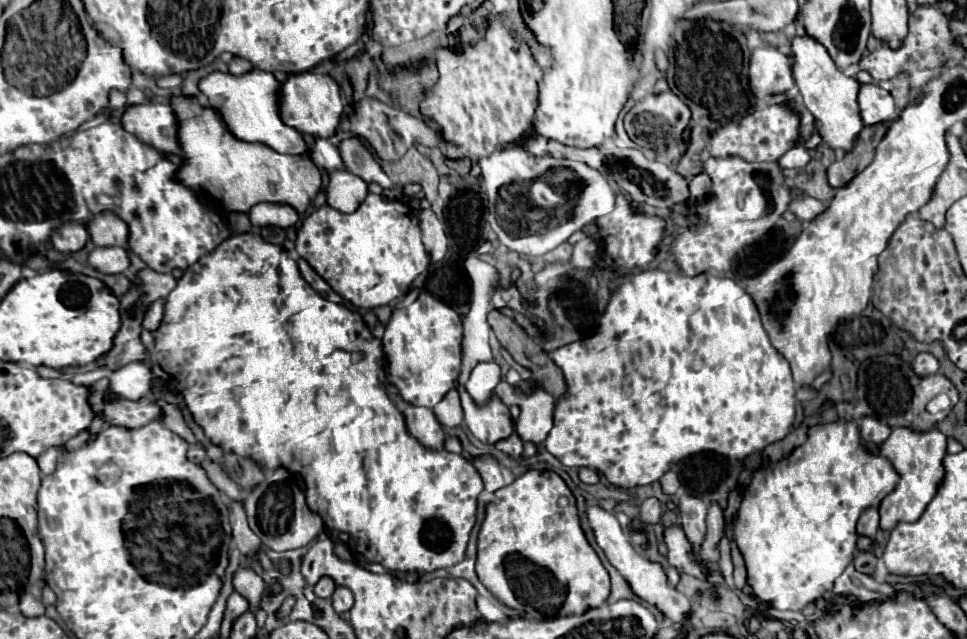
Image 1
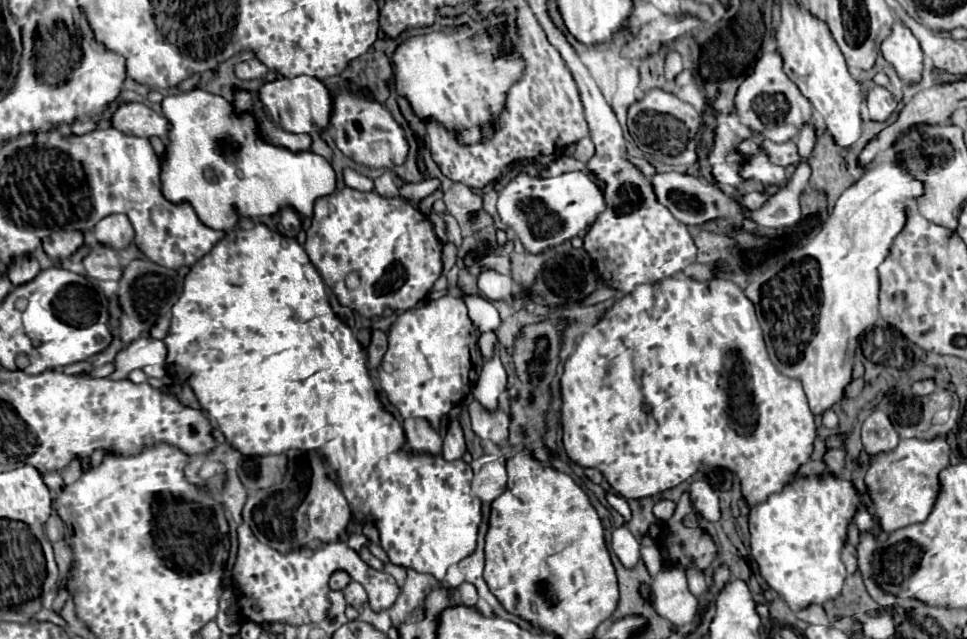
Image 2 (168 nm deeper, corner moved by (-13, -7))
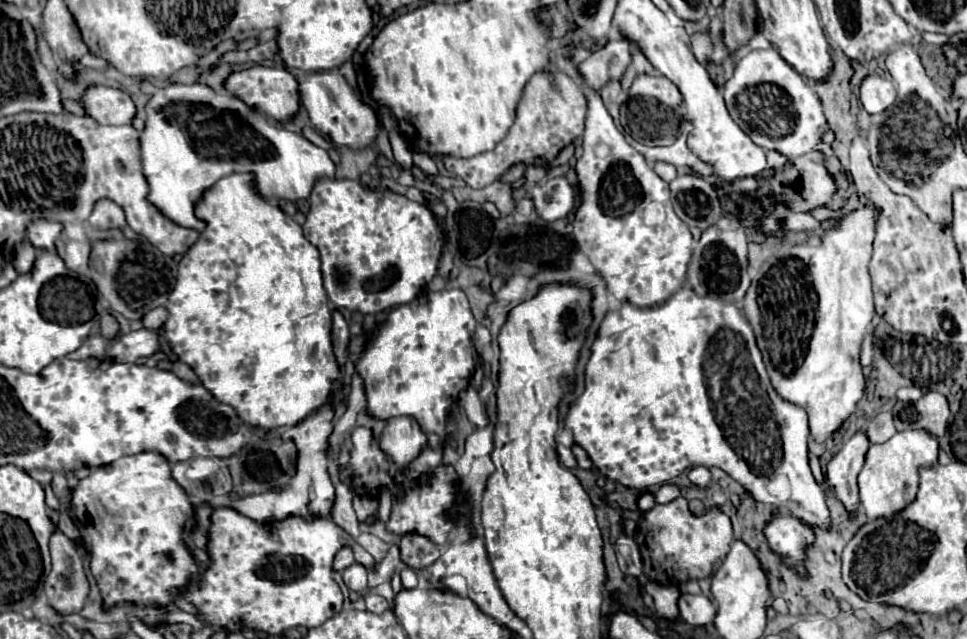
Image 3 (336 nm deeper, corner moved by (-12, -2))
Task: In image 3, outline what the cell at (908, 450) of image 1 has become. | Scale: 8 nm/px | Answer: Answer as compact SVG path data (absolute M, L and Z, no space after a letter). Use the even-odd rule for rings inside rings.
M925 430L897 432L887 442L873 444L867 450L867 460L859 474L859 498L869 520L891 518L893 514L909 506L919 490L919 468L929 468L937 464L937 452L937 438L933 438Z

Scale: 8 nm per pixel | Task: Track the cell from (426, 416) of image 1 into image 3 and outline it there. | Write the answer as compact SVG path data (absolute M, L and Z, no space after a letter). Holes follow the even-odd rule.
M397 416L389 418L381 434L381 450L399 466L407 468L427 446L427 434L417 426L415 418Z

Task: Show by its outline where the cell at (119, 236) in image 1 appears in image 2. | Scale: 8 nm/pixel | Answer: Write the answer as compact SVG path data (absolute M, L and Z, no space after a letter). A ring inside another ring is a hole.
M108 215L96 223L94 235L112 249L124 249L134 241L134 227L126 215Z

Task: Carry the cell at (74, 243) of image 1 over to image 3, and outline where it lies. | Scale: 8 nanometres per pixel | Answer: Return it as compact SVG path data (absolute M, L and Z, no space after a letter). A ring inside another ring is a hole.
M35 220L27 226L27 236L35 248L55 250L55 240L61 236L63 224L49 220Z

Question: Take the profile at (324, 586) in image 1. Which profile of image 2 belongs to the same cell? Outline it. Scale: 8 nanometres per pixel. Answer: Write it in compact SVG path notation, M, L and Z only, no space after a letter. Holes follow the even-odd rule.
M334 571L330 577L330 589L344 589L350 583L350 575L346 571Z

